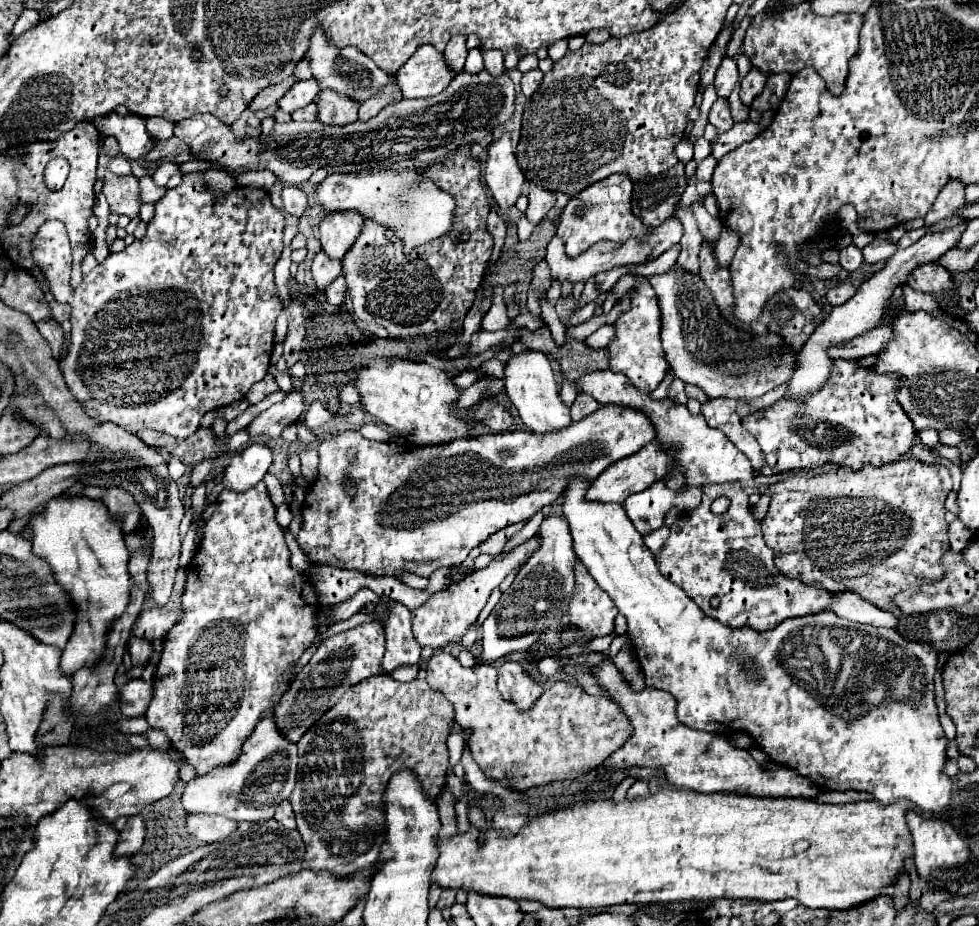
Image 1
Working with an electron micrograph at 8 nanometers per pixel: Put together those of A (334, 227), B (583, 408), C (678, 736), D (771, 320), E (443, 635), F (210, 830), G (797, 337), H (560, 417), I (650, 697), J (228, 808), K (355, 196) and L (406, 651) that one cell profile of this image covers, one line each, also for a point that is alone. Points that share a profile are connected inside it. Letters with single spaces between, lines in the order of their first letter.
A
B
C I
D G
E
F
H
J
K
L

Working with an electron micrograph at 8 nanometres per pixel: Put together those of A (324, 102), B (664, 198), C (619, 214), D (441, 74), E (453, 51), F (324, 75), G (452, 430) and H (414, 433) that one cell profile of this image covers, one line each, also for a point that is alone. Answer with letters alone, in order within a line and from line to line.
A
B
C
D
E
F
G H

